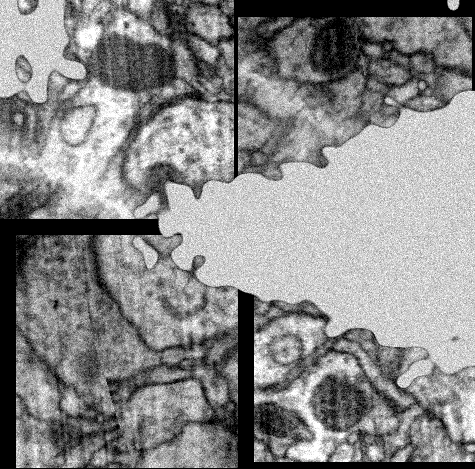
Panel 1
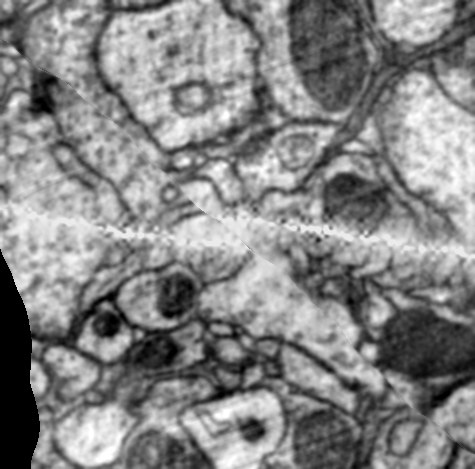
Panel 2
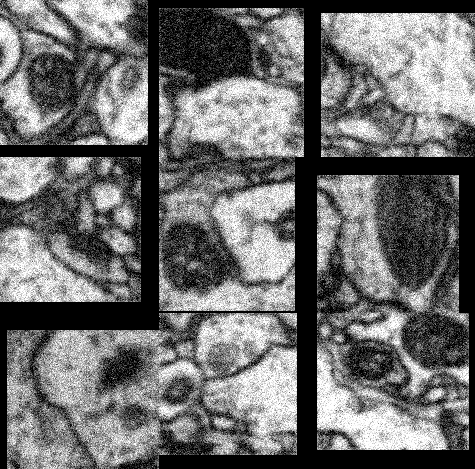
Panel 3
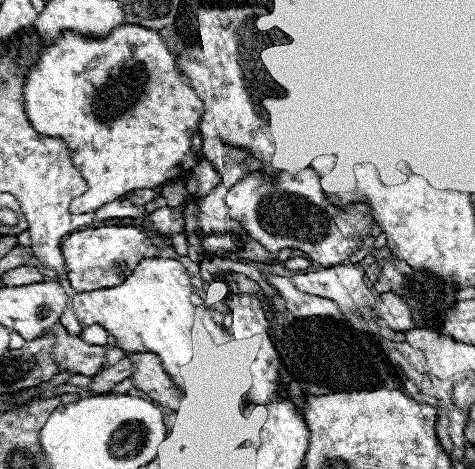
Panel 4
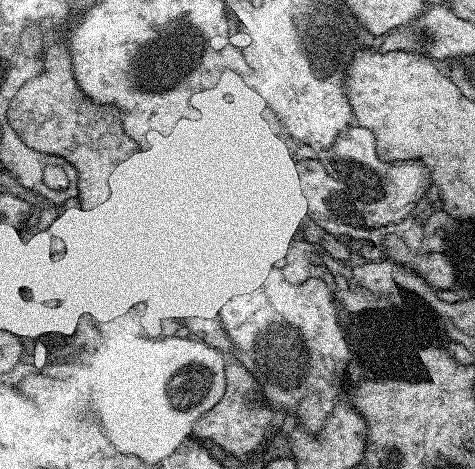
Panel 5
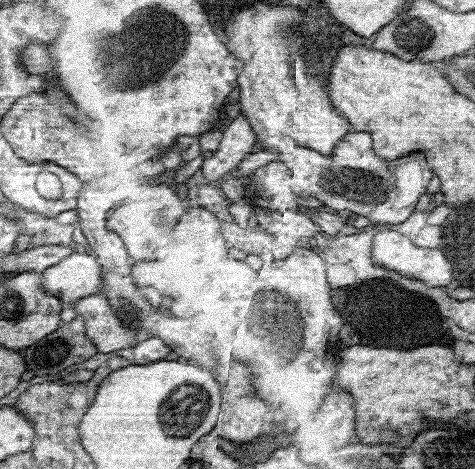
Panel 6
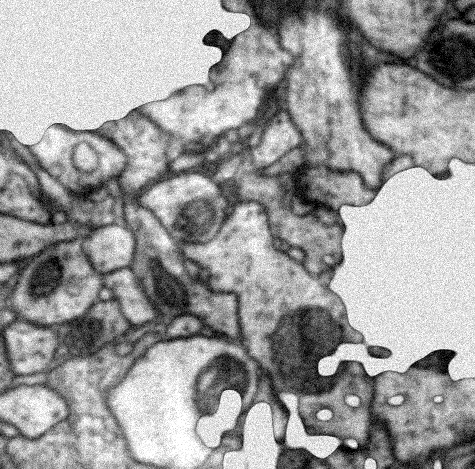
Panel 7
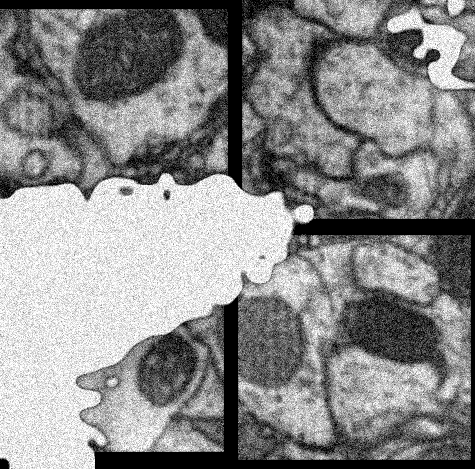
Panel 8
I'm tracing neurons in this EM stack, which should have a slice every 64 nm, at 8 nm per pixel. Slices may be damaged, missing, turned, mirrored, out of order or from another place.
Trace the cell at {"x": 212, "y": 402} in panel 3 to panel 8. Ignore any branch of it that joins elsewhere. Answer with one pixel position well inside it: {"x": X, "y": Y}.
{"x": 269, "y": 319}

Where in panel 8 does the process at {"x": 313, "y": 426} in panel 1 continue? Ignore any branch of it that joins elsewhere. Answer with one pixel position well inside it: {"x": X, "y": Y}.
{"x": 401, "y": 189}

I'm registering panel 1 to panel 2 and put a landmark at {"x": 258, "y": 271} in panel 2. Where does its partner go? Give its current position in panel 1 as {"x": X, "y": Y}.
{"x": 189, "y": 441}

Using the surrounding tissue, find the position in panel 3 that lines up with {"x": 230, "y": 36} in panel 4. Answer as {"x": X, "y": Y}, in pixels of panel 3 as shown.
{"x": 375, "y": 198}

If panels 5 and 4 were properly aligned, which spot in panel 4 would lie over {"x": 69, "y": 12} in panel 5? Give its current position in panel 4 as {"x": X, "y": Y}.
{"x": 17, "y": 48}

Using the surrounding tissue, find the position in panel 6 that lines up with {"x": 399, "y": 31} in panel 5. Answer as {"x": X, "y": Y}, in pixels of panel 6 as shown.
{"x": 388, "y": 30}

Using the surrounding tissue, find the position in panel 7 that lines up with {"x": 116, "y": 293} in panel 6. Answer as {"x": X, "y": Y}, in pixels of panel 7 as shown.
{"x": 153, "y": 270}

